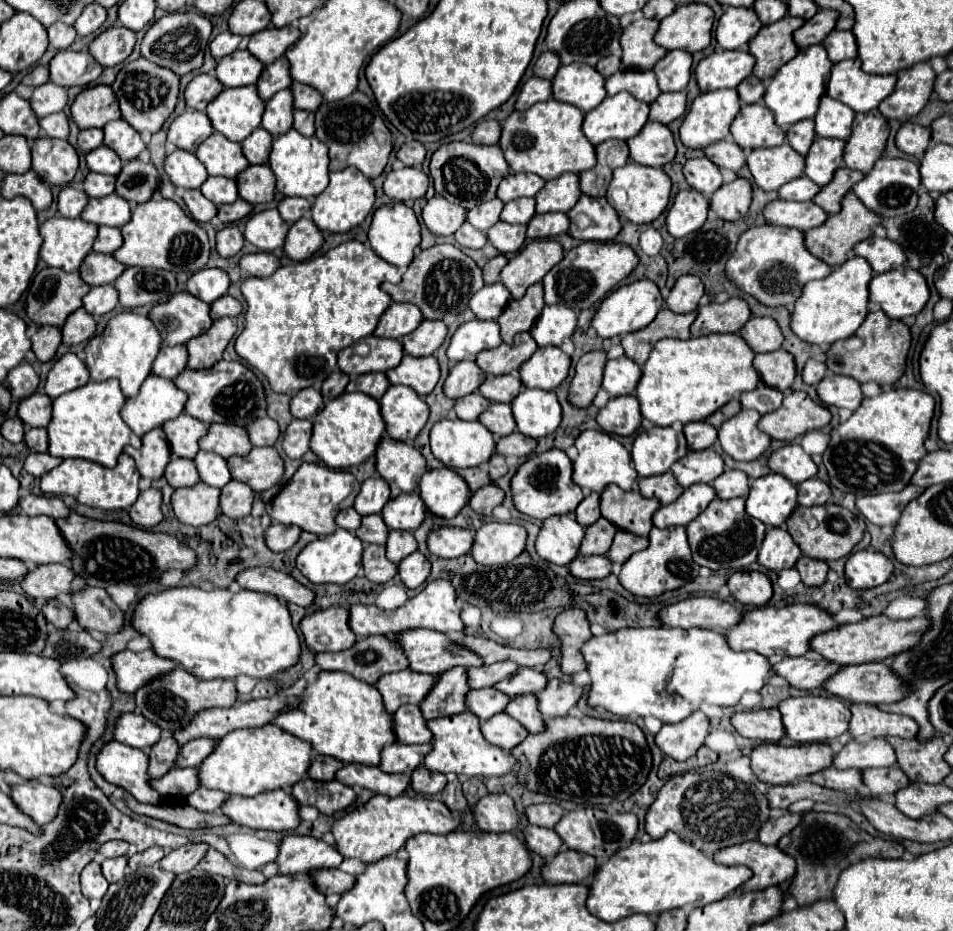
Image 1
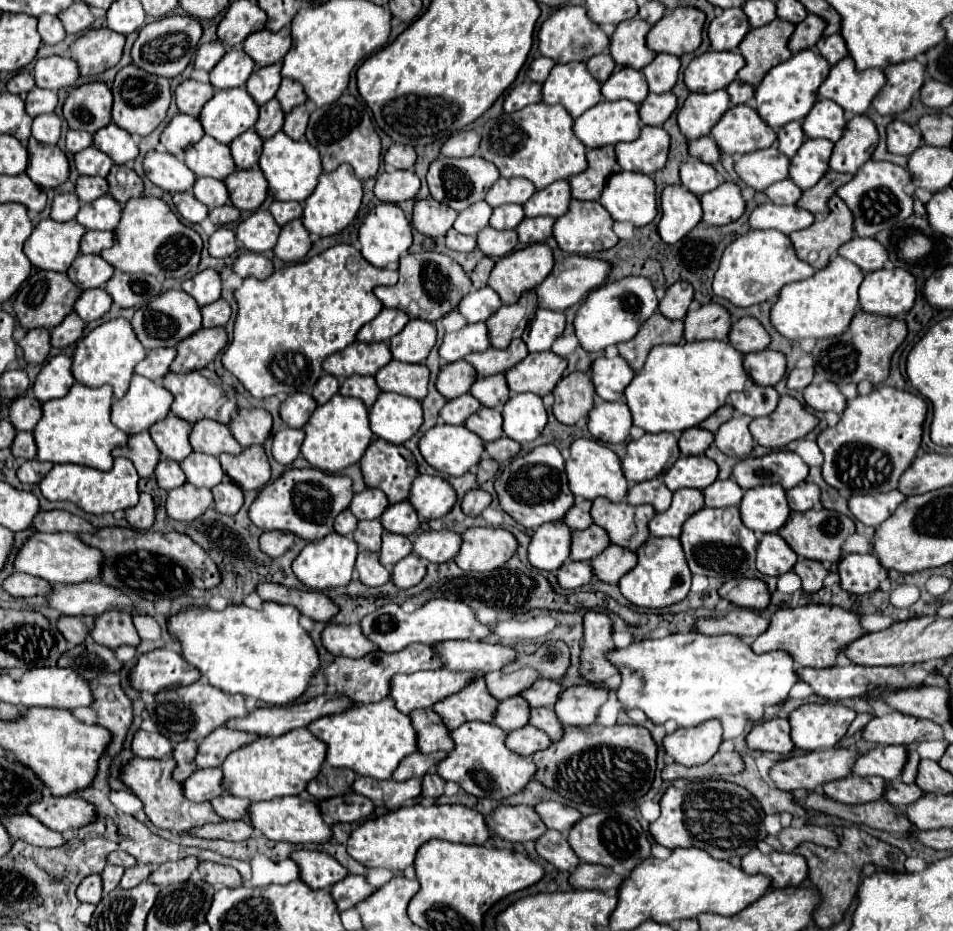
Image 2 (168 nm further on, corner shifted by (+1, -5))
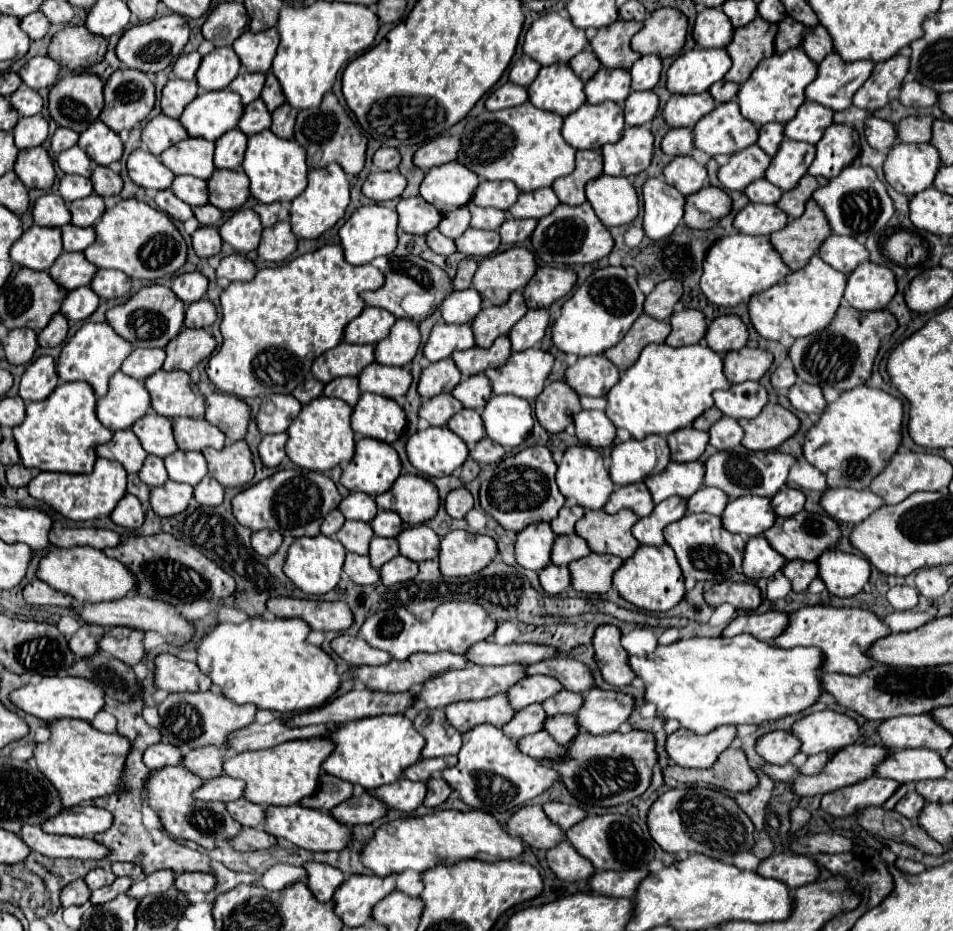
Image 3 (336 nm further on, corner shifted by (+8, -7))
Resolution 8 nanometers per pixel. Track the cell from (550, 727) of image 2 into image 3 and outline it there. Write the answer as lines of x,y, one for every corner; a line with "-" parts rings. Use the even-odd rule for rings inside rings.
555,715
547,717
547,723
543,723
543,729
549,731
549,735
557,741
567,745
577,735
577,725
573,715

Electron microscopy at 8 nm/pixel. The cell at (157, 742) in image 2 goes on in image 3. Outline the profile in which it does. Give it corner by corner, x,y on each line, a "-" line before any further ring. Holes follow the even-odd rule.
155,743
151,747
147,747
147,751
143,753
143,763
155,771
161,769
165,765
177,765
181,761
181,753
177,747
171,747
169,743

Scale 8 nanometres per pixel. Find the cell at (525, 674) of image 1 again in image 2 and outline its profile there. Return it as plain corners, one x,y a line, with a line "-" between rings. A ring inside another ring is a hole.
542,679
538,681
538,685
534,685
534,689
528,689
526,693
522,693
522,697
526,697
526,701
530,701
532,707
552,707
560,699
562,691
564,691
564,685
560,685
558,681

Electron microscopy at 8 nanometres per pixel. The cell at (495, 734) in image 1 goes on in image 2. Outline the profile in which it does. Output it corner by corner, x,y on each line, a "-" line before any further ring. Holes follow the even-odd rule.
526,725
522,729
516,729
514,733
508,733
508,745
516,753
534,755
536,751
542,751
542,749
550,747
552,739
544,731
540,731
538,727

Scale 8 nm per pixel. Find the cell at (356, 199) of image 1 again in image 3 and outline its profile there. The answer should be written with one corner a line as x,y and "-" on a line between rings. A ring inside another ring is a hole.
331,163
319,171
309,171
307,189
291,203
293,233
303,239
317,239
345,215
347,205
349,205
349,179
343,167
339,167
337,163

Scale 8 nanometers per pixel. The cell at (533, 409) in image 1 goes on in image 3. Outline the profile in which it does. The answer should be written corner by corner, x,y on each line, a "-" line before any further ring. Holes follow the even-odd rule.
493,395
481,417
487,437
503,447
519,447
533,429
529,401
515,395

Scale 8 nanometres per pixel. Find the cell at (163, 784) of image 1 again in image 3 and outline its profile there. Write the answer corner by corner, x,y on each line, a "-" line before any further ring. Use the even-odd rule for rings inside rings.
221,775
219,779
209,779
203,781
203,787
199,787
195,791
195,799
199,801
235,801
243,795
243,781

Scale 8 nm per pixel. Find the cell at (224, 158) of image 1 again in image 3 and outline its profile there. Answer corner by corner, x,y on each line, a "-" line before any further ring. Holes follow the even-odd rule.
189,137
183,143
177,143
163,151
161,161
175,175
193,175
199,179
209,179
215,171
213,153
215,143
201,137

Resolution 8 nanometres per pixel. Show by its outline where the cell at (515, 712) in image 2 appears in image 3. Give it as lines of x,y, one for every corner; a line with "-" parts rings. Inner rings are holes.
533,703
531,707
525,707
525,709
519,709
515,713
515,719
511,719
511,723
505,723
503,725
503,731
507,737
519,741
521,737
525,735
531,735
535,731
541,731
543,729
543,721
545,721
545,711
541,709
539,703

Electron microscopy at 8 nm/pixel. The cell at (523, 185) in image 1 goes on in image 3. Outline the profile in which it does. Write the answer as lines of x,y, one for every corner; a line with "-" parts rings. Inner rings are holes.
481,181
473,195
473,203
479,207
497,207
509,211
519,193
521,191
511,181

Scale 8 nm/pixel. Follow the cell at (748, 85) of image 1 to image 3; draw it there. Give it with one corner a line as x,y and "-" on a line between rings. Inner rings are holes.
719,81
719,83
711,85
709,93
713,95
713,99
715,99
717,103
727,103
727,101
733,101
733,99
737,97
739,85
729,83
729,81

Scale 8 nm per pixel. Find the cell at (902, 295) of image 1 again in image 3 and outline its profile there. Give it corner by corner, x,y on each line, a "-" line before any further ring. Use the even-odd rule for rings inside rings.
871,261
861,263
847,281
845,303
859,311
885,309
897,293
897,281
891,269

